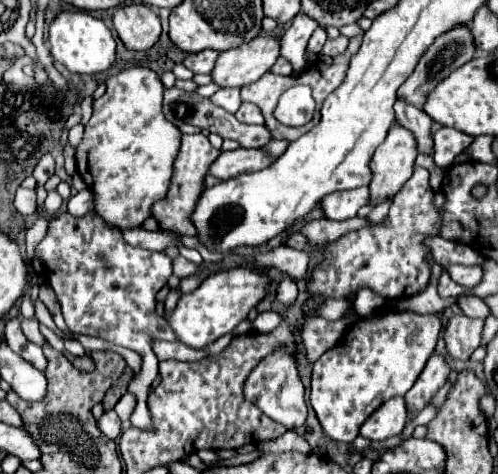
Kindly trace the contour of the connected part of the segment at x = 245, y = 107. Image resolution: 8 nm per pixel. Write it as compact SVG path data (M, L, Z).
M242 103L242 107L236 113L236 119L248 125L264 125L264 117L262 111L258 107L254 107L254 103Z

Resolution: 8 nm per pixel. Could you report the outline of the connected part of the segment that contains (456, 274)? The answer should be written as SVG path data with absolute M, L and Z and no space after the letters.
M450 265L446 267L446 271L452 281L466 289L476 287L482 279L482 265Z

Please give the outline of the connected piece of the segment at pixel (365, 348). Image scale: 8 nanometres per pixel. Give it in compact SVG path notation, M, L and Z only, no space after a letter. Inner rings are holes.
M380 311L350 325L340 345L328 349L312 369L310 405L316 411L322 431L334 441L354 441L360 425L370 413L374 413L384 401L402 397L410 391L434 353L438 335L440 317L436 315L396 315Z

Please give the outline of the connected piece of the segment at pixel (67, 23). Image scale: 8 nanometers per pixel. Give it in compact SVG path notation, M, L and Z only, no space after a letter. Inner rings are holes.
M60 11L50 23L48 43L52 57L74 73L106 71L116 59L116 41L112 37L112 31L104 25L102 19L96 19L86 11Z

